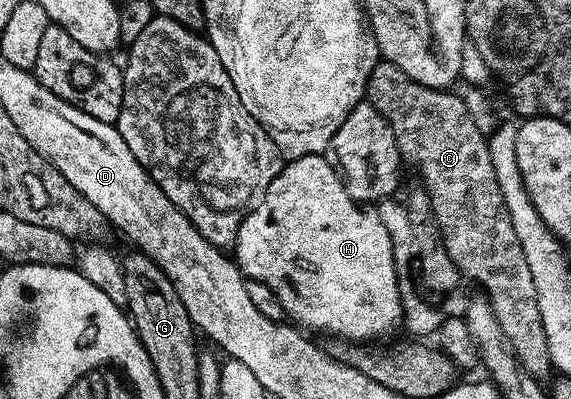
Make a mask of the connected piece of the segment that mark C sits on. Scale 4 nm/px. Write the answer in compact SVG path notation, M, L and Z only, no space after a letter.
M380 59L367 81L366 101L385 116L393 128L397 140L400 159L404 163L415 162L419 169L422 189L431 198L431 207L443 236L443 243L458 268L460 275L471 282L479 284L490 300L497 324L505 332L505 340L513 348L519 363L529 372L529 376L540 380L550 379L553 374L551 358L547 354L547 337L545 324L541 324L541 308L537 304L537 290L529 262L525 259L521 240L513 228L513 220L507 211L505 200L501 196L501 184L497 184L497 172L493 167L491 153L487 147L489 138L484 131L477 128L473 116L463 98L449 90L433 90L420 82L405 76L395 64L387 59Z

